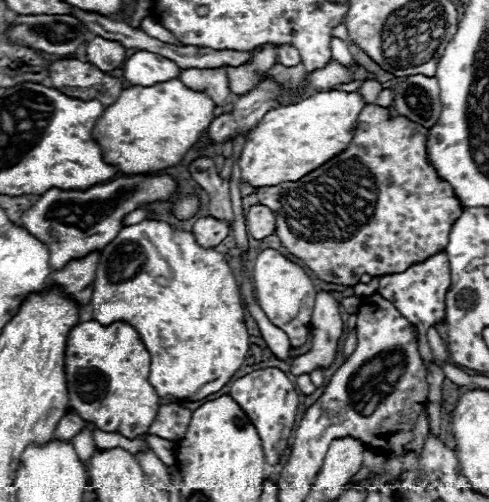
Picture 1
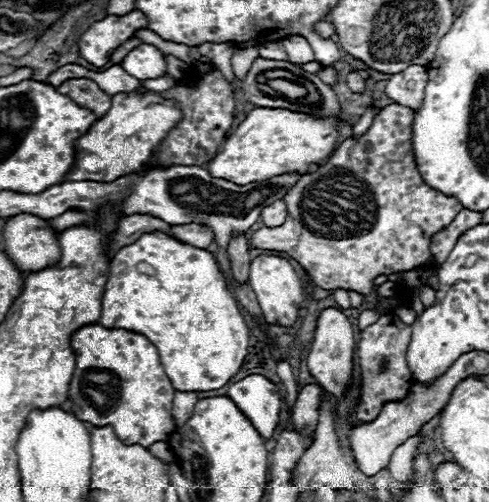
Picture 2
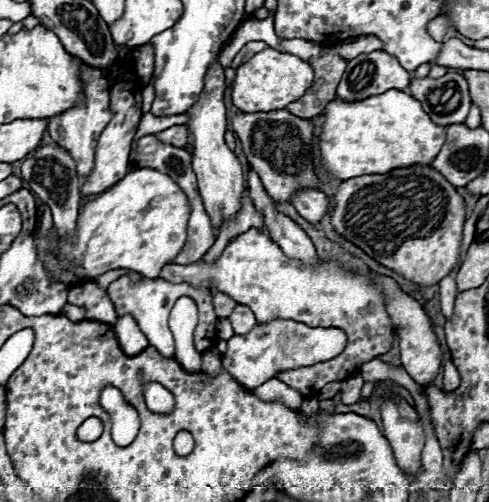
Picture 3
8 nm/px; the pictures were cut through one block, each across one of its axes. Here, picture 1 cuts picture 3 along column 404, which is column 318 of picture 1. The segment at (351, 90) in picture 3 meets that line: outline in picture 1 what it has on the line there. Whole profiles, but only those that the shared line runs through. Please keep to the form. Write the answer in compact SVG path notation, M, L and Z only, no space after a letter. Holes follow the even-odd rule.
M330 60L328 66L320 68L320 70L314 70L308 74L310 78L310 90L312 88L332 88L336 84L344 84L344 82L352 82L352 74L354 74L356 66L352 68L344 68L342 64L338 64L336 60Z

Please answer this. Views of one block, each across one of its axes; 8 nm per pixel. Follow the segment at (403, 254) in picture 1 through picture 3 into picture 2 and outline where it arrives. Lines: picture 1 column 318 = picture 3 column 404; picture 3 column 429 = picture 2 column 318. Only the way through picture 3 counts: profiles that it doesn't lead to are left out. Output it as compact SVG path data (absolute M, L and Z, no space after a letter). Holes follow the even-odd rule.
M390 104L382 108L366 134L344 140L324 164L302 176L286 192L286 222L278 228L260 228L252 244L256 248L290 254L324 290L344 288L358 294L372 294L372 280L376 276L388 276L398 270L406 272L426 264L430 260L432 236L456 218L462 204L454 196L444 196L422 180L412 152L412 122L414 112L406 106Z

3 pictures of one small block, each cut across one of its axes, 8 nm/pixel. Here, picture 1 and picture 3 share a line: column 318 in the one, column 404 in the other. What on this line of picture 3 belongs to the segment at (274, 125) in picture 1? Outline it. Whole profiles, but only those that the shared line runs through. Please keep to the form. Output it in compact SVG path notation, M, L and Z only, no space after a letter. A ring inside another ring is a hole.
M388 90L354 102L334 98L326 104L322 118L320 158L322 168L334 180L382 174L412 164L430 164L446 140L446 128L436 126L422 110L422 104L402 90Z

